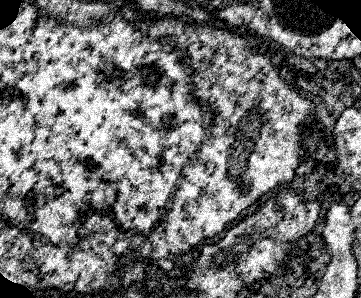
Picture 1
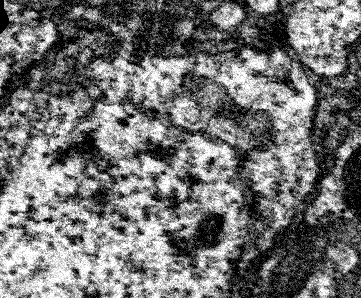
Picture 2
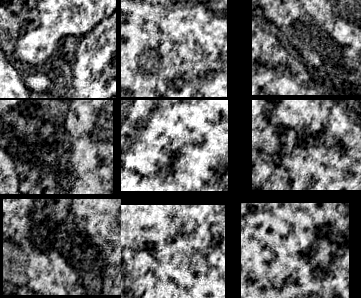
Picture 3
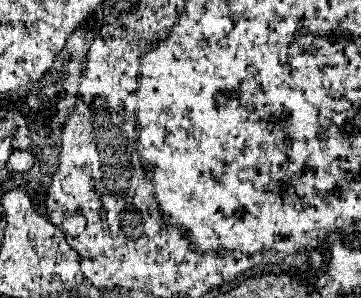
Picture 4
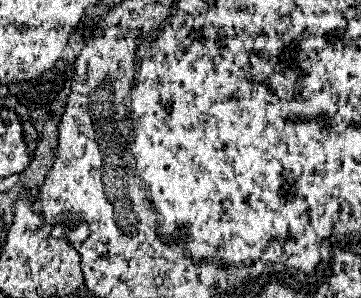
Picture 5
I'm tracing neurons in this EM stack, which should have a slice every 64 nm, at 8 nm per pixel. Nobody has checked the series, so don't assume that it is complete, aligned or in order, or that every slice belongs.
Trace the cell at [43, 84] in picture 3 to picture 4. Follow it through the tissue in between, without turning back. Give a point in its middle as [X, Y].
[22, 161]

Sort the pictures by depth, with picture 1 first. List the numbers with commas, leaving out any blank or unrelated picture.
1, 2, 3, 4, 5

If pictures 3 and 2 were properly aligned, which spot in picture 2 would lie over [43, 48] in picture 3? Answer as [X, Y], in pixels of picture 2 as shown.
[264, 6]

